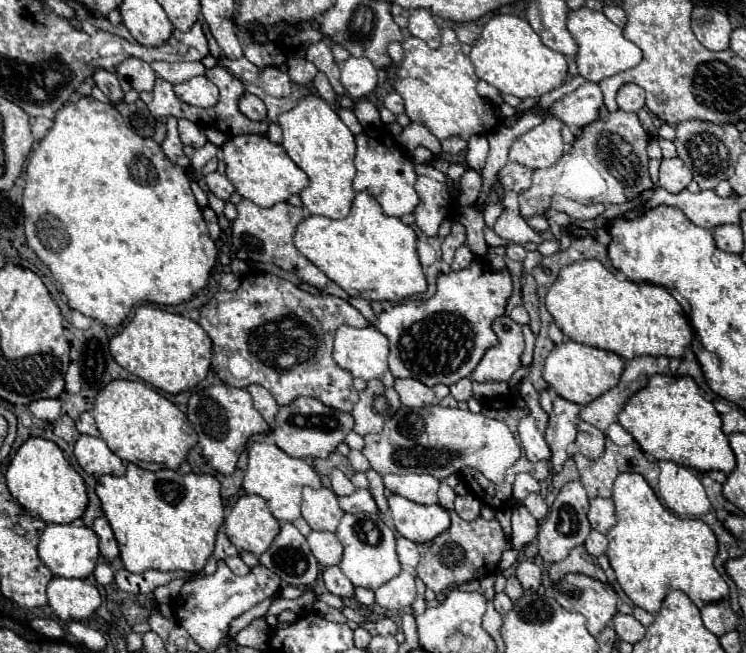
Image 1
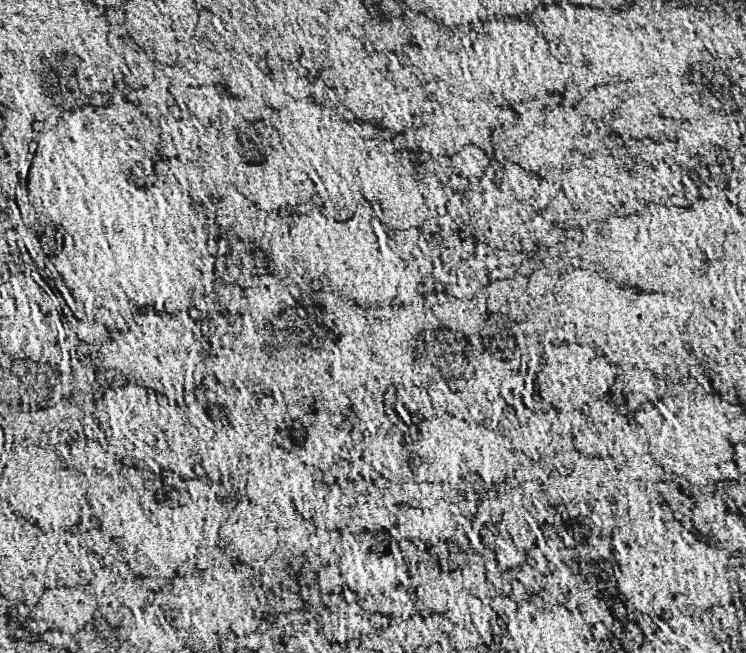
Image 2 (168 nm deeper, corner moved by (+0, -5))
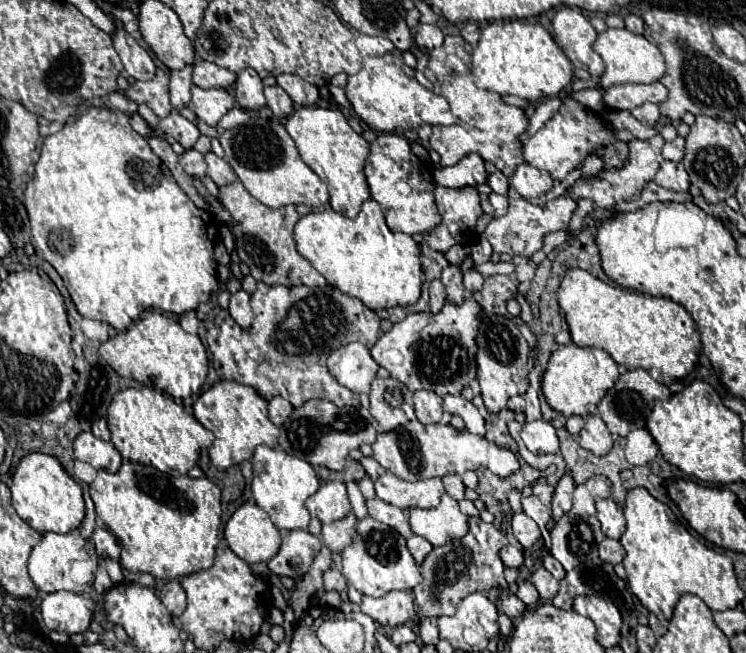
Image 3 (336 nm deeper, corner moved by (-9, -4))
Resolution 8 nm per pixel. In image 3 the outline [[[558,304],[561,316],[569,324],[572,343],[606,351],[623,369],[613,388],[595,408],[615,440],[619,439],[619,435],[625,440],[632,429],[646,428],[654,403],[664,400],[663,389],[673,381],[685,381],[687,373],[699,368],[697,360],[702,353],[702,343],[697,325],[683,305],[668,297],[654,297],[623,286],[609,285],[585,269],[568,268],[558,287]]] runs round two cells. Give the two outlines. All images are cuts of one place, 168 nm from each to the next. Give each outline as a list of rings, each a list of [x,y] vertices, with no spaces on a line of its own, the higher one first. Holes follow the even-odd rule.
[[[568,268],[558,287],[558,304],[561,316],[569,324],[572,343],[606,351],[621,369],[646,369],[653,379],[668,386],[676,380],[685,381],[687,373],[699,368],[697,360],[702,353],[702,343],[697,325],[683,305],[668,297],[654,297],[623,286],[609,285],[585,269]]]
[[[623,369],[619,379],[617,379],[613,388],[607,391],[601,402],[596,406],[595,411],[603,419],[615,440],[619,439],[619,435],[621,435],[621,439],[625,440],[632,429],[646,428],[647,418],[653,412],[654,403],[657,400],[664,400],[663,389],[666,387],[664,383],[659,383],[656,379],[653,379],[650,371],[646,371],[646,369]]]

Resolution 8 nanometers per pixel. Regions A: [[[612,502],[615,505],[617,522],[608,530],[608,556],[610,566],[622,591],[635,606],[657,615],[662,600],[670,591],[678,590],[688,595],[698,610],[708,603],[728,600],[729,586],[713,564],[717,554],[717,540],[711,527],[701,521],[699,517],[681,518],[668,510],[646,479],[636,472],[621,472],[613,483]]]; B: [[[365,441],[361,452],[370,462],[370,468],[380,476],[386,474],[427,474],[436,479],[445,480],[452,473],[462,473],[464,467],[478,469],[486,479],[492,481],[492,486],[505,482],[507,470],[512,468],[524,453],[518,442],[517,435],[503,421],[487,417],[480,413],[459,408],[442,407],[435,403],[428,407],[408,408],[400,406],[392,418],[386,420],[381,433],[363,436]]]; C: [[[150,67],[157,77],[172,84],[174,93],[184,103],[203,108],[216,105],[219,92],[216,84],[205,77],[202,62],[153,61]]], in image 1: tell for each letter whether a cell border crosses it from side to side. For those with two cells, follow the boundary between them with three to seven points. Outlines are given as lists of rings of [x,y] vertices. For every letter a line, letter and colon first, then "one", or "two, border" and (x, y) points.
A: one
B: one
C: two, border (204, 75), (198, 74), (172, 85)

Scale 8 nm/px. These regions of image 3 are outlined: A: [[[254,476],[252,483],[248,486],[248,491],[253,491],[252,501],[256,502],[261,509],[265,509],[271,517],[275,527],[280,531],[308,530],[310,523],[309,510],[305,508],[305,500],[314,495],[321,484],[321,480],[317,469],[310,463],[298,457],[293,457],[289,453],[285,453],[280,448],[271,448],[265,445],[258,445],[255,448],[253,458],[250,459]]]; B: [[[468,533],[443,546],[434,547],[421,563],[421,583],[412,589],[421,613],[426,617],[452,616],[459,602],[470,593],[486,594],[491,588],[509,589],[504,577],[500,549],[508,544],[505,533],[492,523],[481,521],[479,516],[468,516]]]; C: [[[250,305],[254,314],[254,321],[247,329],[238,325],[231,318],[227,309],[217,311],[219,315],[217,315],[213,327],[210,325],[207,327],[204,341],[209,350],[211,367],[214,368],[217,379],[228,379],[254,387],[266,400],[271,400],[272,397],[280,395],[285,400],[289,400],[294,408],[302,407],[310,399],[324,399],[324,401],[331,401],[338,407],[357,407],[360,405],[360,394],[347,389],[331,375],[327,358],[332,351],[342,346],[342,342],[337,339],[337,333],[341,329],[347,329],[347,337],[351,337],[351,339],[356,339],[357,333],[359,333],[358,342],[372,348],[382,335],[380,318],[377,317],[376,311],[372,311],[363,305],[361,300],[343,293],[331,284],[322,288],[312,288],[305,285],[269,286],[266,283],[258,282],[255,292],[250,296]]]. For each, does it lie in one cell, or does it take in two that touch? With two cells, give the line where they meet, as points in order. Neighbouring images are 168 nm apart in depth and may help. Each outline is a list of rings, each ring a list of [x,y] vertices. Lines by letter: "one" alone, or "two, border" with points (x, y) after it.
A: one
B: one
C: one

